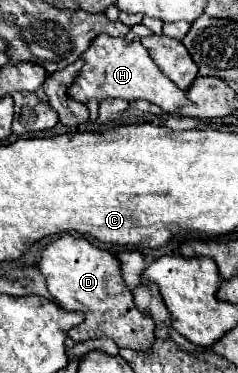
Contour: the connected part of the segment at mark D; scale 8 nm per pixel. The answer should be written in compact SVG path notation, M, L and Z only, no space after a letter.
M62 235L60 239L50 241L40 251L38 269L46 277L48 291L60 307L82 311L86 315L86 319L80 325L68 331L68 337L74 343L110 337L118 347L130 347L142 351L148 351L148 347L154 343L156 325L152 323L152 317L142 315L136 309L132 293L124 287L120 275L120 263L112 253L92 245L84 237Z

